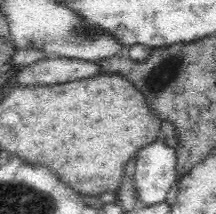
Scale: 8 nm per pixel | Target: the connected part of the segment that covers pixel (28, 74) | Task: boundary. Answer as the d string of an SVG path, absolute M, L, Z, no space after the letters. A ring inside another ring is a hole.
M44 56L40 60L23 67L16 80L22 86L36 86L36 84L62 84L62 82L92 78L98 74L100 74L99 63Z

